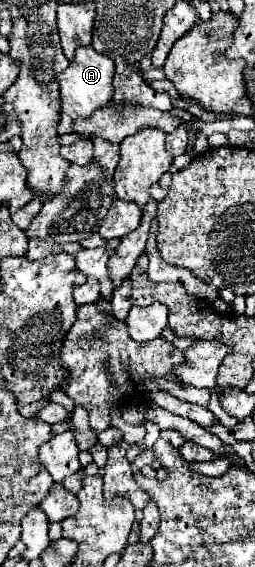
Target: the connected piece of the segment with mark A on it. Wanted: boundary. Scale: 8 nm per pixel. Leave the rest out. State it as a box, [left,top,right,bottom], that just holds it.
[58,46,114,134]

